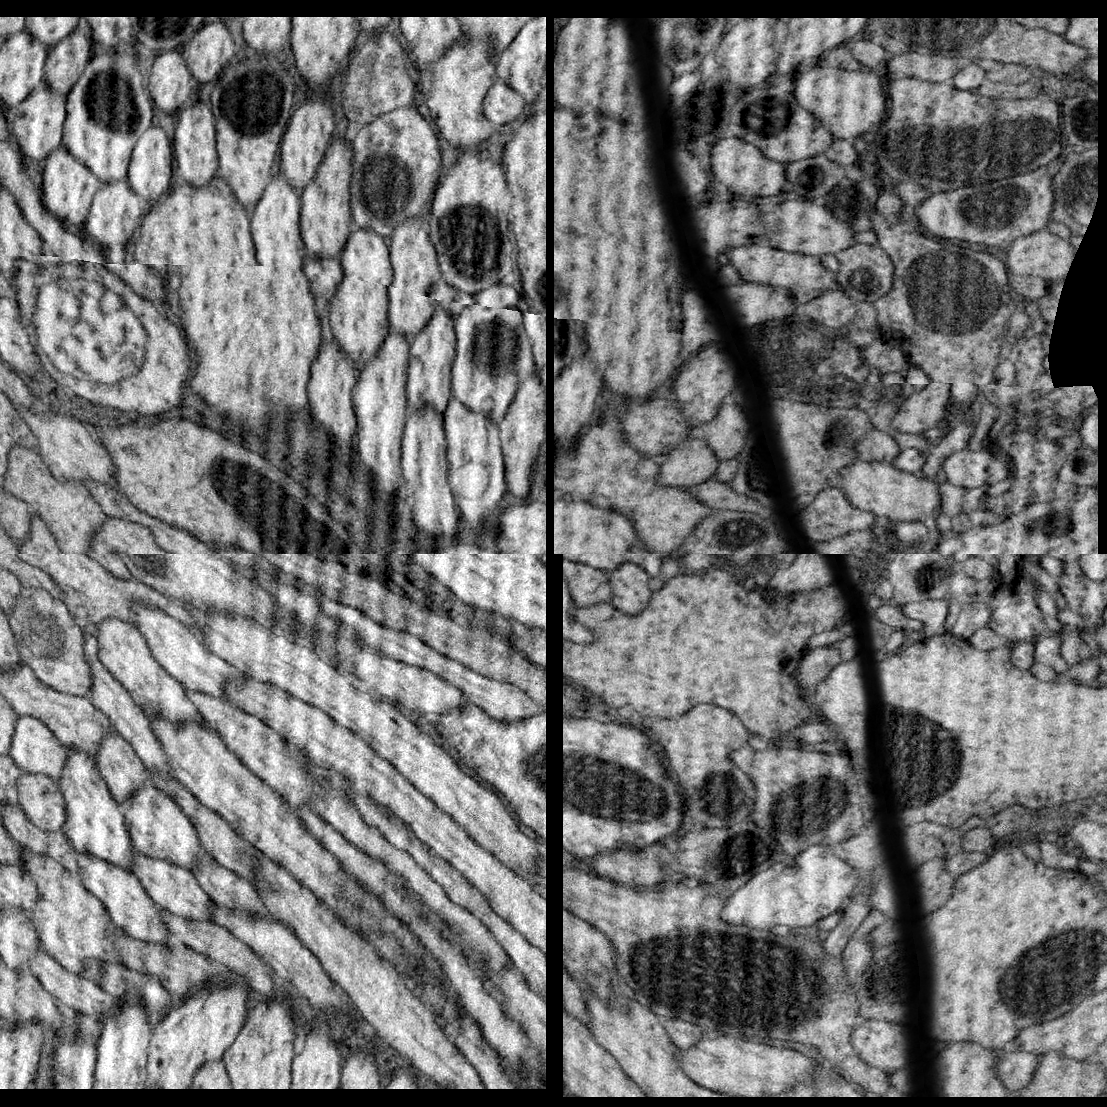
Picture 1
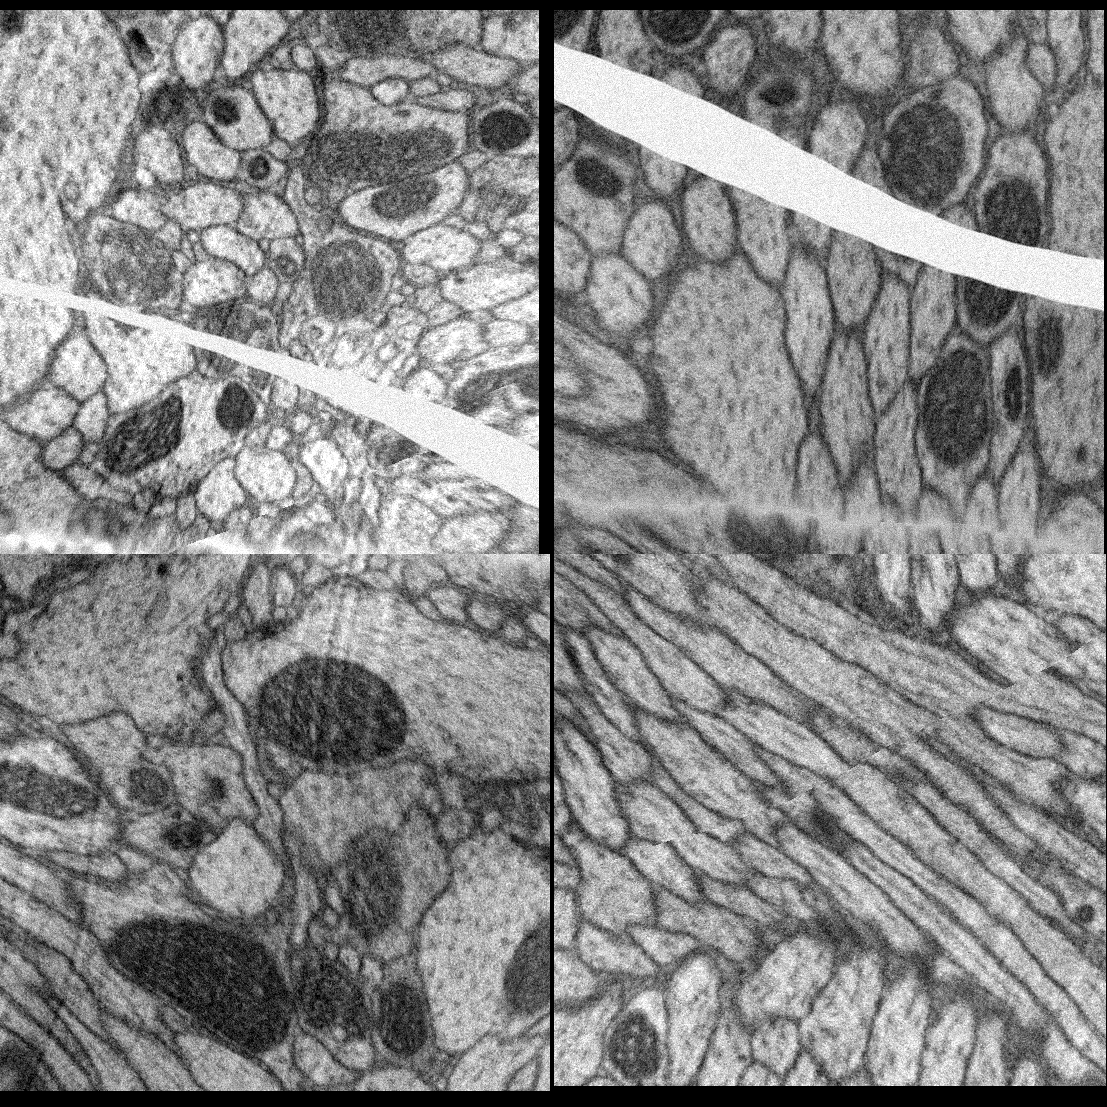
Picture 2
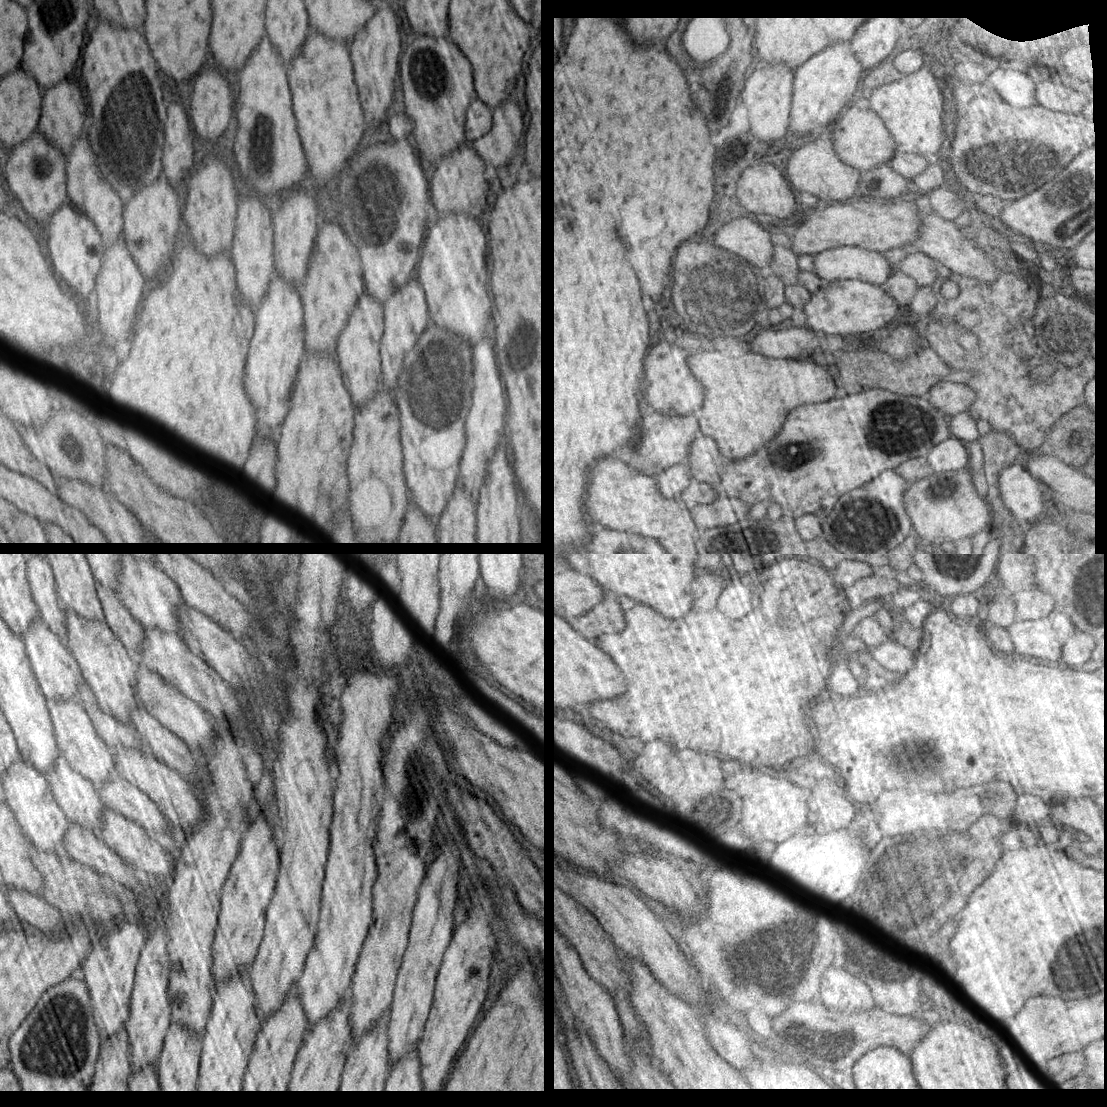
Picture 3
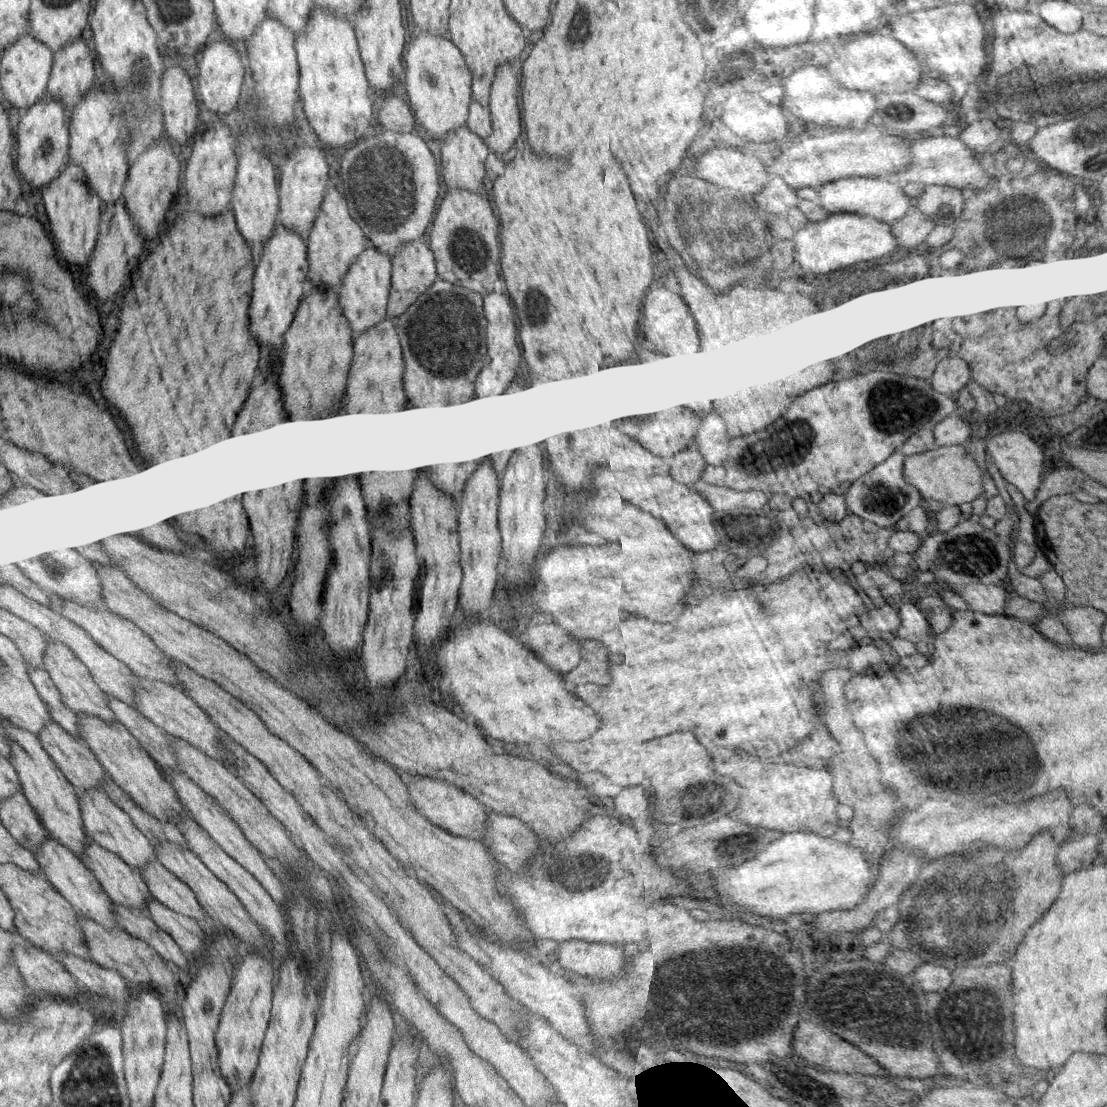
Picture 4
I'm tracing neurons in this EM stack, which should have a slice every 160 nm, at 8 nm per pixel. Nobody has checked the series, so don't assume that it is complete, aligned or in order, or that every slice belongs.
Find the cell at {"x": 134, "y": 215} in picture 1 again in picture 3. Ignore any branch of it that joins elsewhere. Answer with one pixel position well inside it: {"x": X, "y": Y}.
{"x": 119, "y": 286}

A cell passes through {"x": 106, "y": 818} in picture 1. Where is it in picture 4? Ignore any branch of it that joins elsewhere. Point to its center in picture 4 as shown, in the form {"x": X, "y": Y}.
{"x": 48, "y": 791}

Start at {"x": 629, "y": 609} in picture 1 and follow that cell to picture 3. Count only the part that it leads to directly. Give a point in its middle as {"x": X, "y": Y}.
{"x": 607, "y": 618}

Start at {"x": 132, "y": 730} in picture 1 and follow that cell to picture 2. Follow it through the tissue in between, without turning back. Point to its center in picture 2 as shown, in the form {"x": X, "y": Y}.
{"x": 613, "y": 703}

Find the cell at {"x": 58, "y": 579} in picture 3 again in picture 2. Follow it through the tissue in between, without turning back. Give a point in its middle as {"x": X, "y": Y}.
{"x": 633, "y": 679}

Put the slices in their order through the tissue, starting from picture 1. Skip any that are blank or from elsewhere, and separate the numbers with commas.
1, 2, 4, 3

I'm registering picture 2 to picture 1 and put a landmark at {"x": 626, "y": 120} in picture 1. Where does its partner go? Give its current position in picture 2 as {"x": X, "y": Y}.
{"x": 22, "y": 115}

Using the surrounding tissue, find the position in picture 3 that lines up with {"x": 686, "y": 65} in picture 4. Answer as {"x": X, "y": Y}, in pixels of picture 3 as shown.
{"x": 700, "y": 131}

